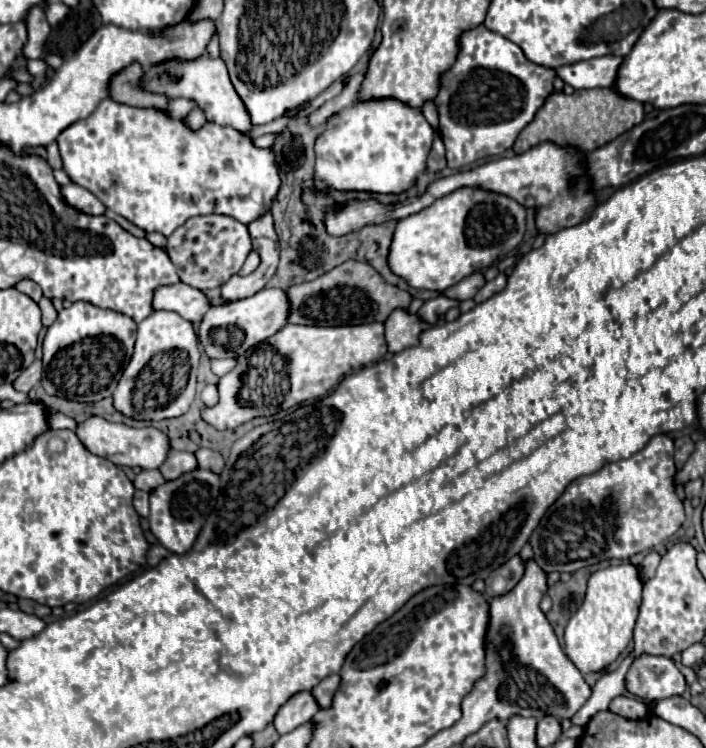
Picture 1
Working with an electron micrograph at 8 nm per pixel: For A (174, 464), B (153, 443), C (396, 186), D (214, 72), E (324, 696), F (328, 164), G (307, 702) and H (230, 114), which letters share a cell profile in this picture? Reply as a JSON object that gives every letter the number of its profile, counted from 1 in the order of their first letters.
{"A":1,"B":2,"C":3,"D":4,"E":5,"F":3,"G":6,"H":4}

